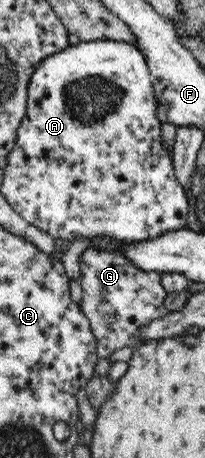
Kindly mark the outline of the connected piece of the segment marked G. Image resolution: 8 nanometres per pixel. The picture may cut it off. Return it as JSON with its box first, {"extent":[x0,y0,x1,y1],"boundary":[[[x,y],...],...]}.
{"extent":[79,246,169,358],"boundary":[[[117,246],[112,250],[88,248],[79,254],[79,283],[84,292],[80,309],[89,319],[100,358],[107,358],[127,346],[137,348],[137,344],[145,342],[140,338],[140,328],[169,313],[164,307],[168,292],[161,284],[162,275],[137,268],[125,253],[122,246]]]}

